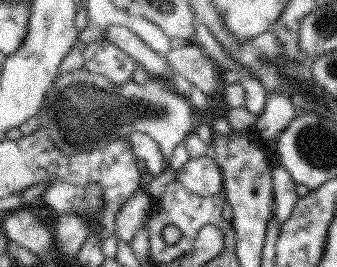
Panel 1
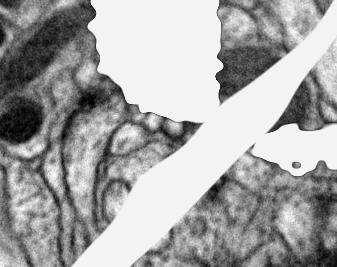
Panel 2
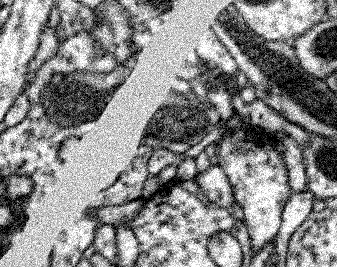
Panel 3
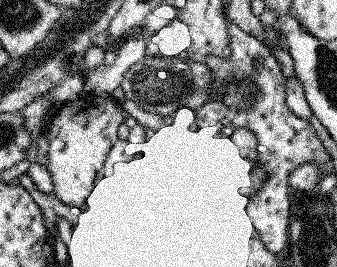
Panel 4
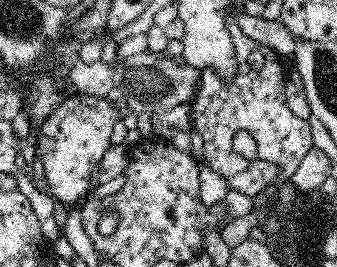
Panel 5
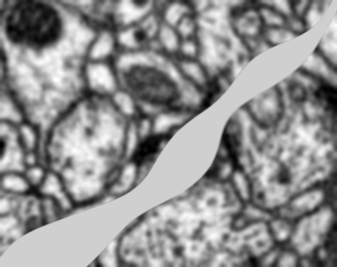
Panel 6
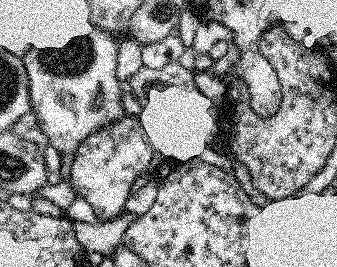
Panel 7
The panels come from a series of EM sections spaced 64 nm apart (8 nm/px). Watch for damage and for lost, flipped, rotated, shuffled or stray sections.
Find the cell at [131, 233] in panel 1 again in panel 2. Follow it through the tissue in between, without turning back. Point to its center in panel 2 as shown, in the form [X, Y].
[240, 206]

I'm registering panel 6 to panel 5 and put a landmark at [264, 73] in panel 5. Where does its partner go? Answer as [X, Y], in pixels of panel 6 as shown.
[303, 107]

